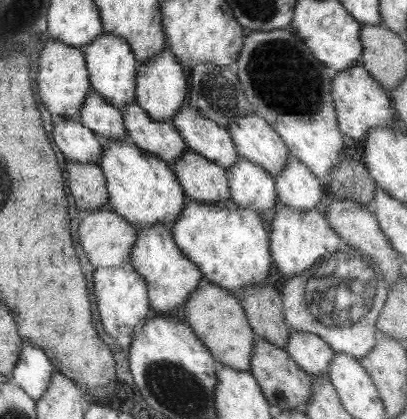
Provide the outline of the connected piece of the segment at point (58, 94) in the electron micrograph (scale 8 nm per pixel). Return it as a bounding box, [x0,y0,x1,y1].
[35,38,92,118]

